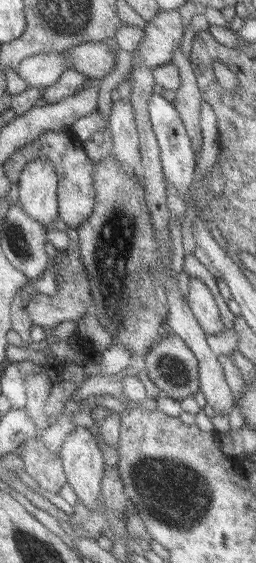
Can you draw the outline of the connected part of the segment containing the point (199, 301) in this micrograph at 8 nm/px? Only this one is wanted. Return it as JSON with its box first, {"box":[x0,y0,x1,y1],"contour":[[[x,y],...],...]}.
{"box":[185,278,225,335],"contour":[[[189,278],[185,302],[205,335],[219,335],[225,331],[210,290],[198,278]]]}

